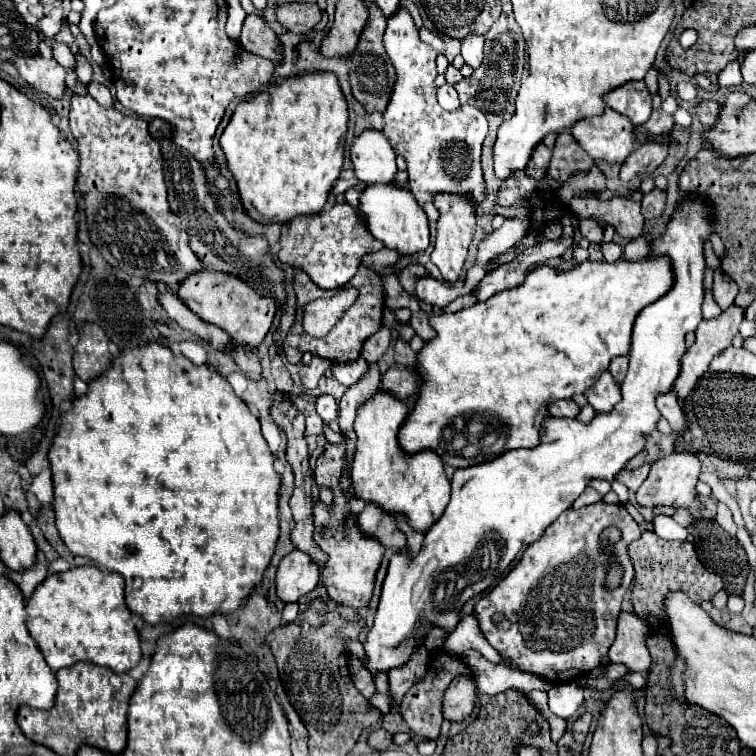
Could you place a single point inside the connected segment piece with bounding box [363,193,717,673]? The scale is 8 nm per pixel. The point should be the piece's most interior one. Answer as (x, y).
(495, 507)

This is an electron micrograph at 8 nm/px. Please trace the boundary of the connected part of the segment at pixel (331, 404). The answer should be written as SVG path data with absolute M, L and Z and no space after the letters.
M321 395L317 397L317 415L325 421L325 423L331 423L339 417L339 407L337 407L337 401L331 397L331 395Z

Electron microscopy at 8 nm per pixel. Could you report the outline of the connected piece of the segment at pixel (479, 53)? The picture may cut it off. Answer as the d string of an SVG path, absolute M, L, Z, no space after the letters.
M467 35L461 39L461 55L465 59L465 63L473 69L477 69L483 61L483 35Z

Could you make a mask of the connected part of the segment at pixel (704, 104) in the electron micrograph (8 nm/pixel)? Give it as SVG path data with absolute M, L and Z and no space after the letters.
M701 101L697 105L697 109L695 109L695 115L703 123L703 127L709 127L709 125L713 125L717 121L719 109L721 109L721 105L717 101Z

